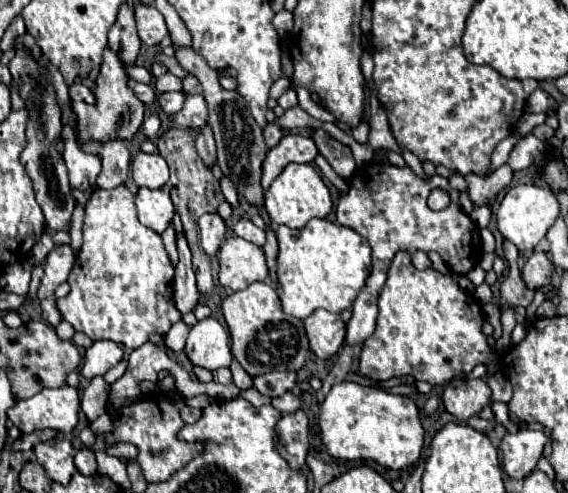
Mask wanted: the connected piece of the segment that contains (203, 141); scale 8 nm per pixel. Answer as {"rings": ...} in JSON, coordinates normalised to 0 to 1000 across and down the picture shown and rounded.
{"rings":[[[361,254],[354,262],[354,274],[343,278],[343,294],[347,294],[347,310],[350,310],[354,327],[361,331],[361,339],[375,343],[375,335],[382,327],[382,314],[379,314],[379,282],[375,282],[375,270],[371,270],[368,254]]]}

